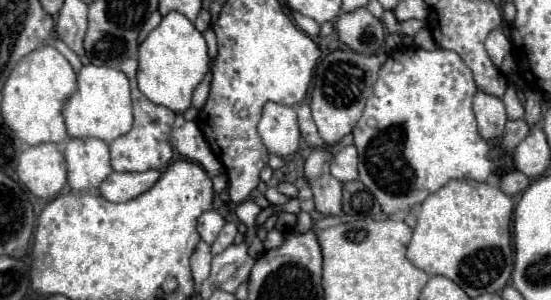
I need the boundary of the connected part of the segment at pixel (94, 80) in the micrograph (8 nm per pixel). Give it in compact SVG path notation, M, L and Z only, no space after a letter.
M93 64L83 66L77 74L77 92L63 106L63 118L69 138L99 138L103 142L113 142L115 138L127 134L133 124L127 76L115 68Z

